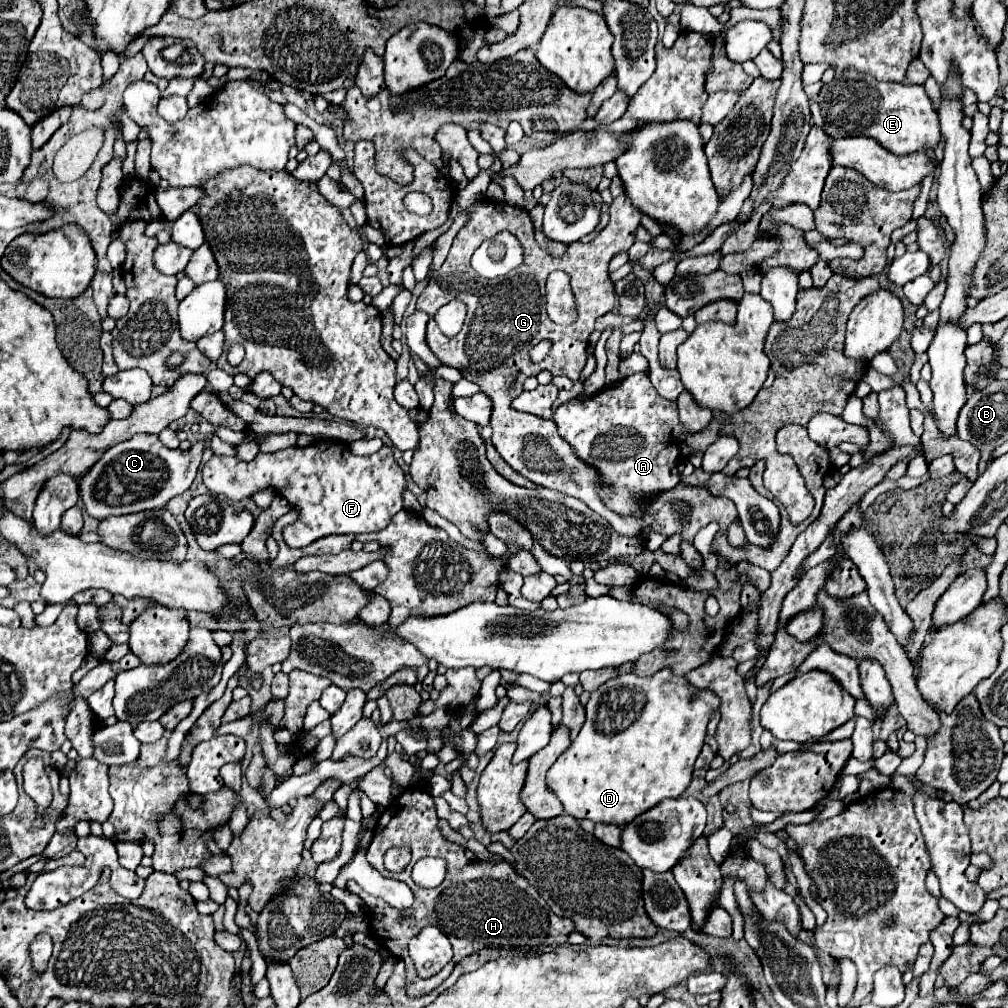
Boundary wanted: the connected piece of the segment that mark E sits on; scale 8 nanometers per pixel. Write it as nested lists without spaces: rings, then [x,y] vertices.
[[[850,69],[822,87],[810,101],[810,111],[814,123],[830,137],[872,137],[894,155],[934,151],[940,143],[938,115],[922,85],[882,83]]]

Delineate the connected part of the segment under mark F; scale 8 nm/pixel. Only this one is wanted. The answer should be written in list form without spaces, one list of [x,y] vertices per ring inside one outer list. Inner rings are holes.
[[[314,441],[306,447],[288,447],[274,453],[258,453],[252,461],[214,455],[202,469],[208,491],[230,503],[250,499],[254,493],[272,489],[296,507],[298,519],[284,528],[290,547],[304,547],[326,535],[358,535],[384,529],[402,509],[406,473],[394,459],[392,447],[382,447],[372,455],[352,455],[346,441]]]

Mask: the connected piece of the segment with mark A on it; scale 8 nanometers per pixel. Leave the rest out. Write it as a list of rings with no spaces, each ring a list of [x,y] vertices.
[[[636,373],[616,385],[604,387],[586,401],[570,399],[562,403],[555,410],[553,420],[560,435],[576,449],[576,455],[600,471],[602,481],[608,485],[608,493],[602,495],[602,501],[620,515],[640,515],[650,495],[670,489],[680,481],[672,475],[676,459],[680,463],[696,451],[706,451],[720,437],[722,427],[730,423],[730,415],[724,415],[724,411],[714,411],[712,415],[708,431],[688,435],[688,441],[682,441],[672,429],[680,427],[676,401],[660,397],[648,373]]]

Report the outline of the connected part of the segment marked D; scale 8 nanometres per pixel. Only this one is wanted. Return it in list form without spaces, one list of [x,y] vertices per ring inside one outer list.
[[[660,669],[650,677],[640,677],[636,673],[614,677],[590,695],[586,721],[572,745],[550,767],[546,777],[548,785],[562,801],[566,815],[622,827],[662,799],[676,799],[682,795],[690,785],[694,761],[704,745],[706,725],[716,711],[720,711],[720,697],[716,697],[714,691],[690,687],[688,679],[674,675],[672,669]]]

